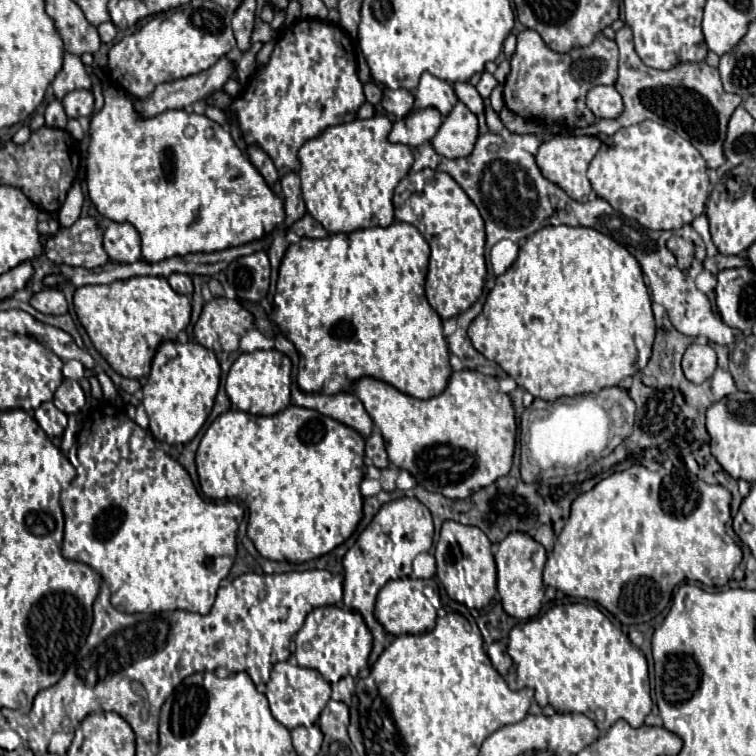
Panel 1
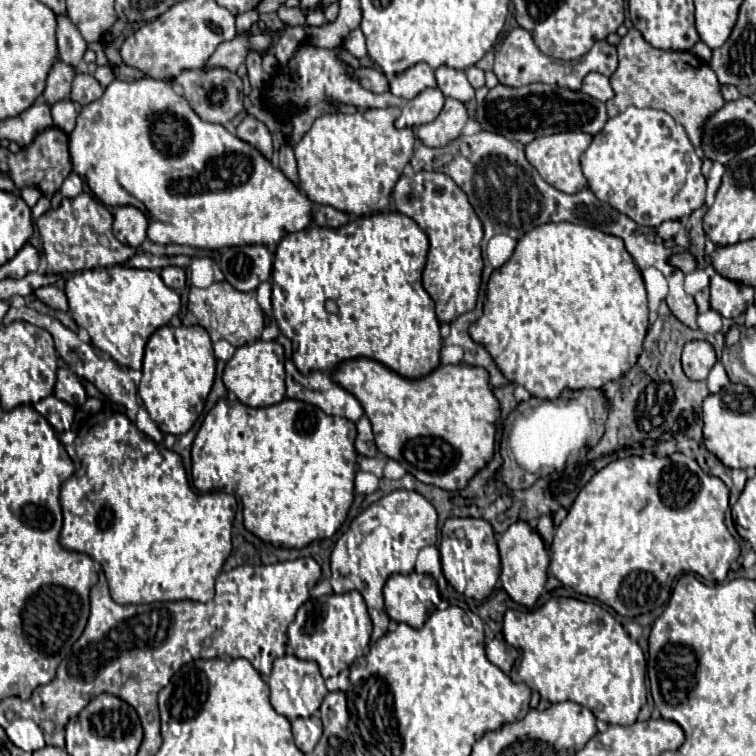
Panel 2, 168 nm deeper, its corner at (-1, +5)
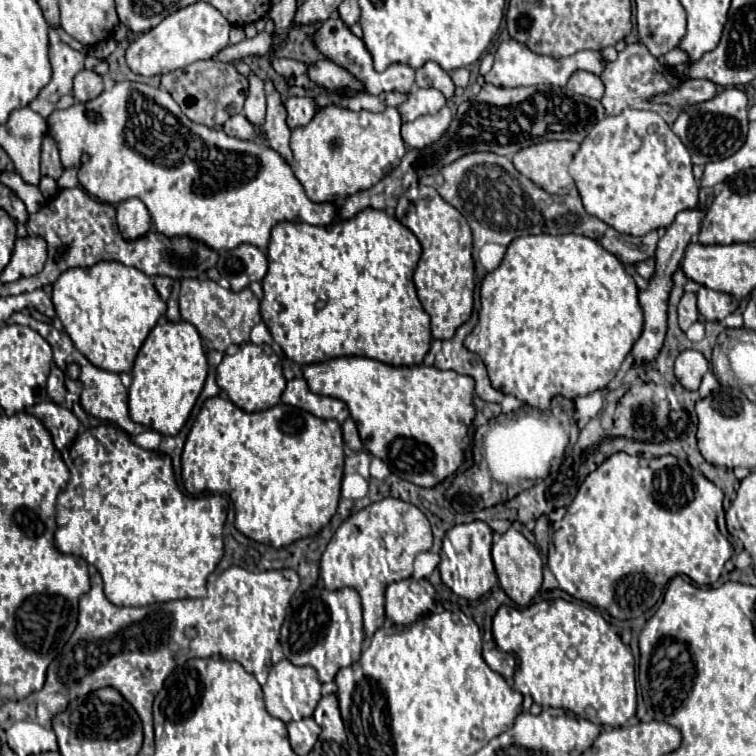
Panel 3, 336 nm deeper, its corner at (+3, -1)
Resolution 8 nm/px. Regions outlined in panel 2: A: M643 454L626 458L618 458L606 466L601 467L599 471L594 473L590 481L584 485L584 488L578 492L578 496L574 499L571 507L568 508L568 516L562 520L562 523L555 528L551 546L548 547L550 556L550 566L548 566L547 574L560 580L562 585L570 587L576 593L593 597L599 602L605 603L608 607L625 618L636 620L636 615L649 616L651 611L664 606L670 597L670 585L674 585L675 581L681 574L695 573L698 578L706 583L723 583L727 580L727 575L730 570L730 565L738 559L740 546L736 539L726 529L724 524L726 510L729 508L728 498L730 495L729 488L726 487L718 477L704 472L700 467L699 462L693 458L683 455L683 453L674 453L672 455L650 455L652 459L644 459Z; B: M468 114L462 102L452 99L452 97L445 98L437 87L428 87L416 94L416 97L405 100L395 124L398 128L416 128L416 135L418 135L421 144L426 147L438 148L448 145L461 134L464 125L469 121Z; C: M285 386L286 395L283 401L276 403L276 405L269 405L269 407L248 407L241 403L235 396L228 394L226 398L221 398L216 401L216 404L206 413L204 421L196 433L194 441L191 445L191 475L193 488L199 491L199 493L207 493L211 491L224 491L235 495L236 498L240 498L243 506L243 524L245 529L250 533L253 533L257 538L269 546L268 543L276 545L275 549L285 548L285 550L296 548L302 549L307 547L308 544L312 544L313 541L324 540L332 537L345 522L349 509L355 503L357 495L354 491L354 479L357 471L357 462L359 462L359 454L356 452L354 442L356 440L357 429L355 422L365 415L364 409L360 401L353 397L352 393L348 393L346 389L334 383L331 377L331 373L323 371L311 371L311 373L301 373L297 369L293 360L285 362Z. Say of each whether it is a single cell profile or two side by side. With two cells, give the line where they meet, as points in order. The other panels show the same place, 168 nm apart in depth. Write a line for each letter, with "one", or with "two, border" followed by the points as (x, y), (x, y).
A: one
B: two, border (445, 98), (443, 107), (435, 117), (414, 127)
C: two, border (285, 398), (304, 400), (321, 408), (328, 414), (343, 416), (354, 422)

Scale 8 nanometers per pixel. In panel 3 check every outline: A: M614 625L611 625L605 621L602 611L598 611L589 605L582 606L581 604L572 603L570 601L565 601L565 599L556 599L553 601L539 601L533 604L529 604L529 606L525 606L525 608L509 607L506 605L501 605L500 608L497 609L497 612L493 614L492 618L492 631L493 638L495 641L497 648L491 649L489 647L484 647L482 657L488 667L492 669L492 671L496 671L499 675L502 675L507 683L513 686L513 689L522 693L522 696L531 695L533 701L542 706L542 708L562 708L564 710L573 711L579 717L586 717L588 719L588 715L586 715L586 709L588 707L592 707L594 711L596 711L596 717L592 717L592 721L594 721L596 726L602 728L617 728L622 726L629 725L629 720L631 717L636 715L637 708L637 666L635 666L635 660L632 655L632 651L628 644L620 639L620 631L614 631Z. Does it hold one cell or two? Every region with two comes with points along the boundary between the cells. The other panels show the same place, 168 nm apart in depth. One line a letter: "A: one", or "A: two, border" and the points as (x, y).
A: two, border (497, 648), (510, 652), (514, 656), (516, 666), (513, 670), (512, 684)

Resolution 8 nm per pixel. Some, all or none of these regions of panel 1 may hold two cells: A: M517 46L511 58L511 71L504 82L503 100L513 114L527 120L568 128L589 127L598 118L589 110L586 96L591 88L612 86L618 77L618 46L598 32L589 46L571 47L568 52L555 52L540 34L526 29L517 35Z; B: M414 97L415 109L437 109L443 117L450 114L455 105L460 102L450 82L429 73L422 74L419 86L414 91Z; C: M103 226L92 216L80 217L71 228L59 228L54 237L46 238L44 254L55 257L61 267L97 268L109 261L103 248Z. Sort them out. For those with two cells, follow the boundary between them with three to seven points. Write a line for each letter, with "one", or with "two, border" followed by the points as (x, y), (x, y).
A: one
B: one
C: one

